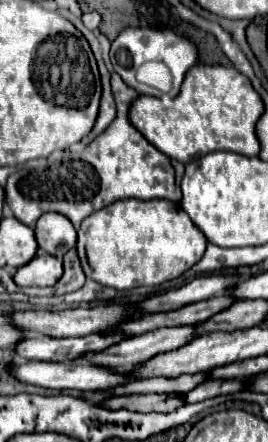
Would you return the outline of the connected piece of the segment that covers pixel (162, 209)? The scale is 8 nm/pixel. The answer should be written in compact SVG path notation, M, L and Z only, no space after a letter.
M122 199L92 213L78 229L78 255L88 261L96 281L112 289L160 285L180 277L206 251L204 233L168 199Z

